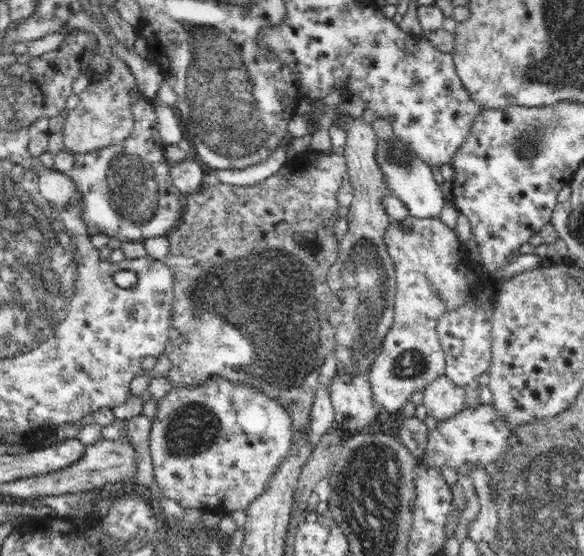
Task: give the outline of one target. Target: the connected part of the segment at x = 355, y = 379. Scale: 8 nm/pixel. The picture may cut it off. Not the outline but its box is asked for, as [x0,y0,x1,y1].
[330,370,379,435]

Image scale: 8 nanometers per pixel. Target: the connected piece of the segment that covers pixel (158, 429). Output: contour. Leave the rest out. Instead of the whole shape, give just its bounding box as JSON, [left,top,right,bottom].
[149,376,293,514]

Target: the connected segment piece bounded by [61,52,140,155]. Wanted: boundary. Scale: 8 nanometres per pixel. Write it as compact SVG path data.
M113 52L110 71L107 80L90 85L79 95L80 101L76 108L68 112L64 119L61 132L63 148L74 154L89 155L100 151L109 144L121 143L133 129L133 114L131 106L140 96L140 90L132 71Z

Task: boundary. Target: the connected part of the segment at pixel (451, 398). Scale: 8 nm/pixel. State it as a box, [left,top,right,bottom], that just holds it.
[423,374,465,421]

